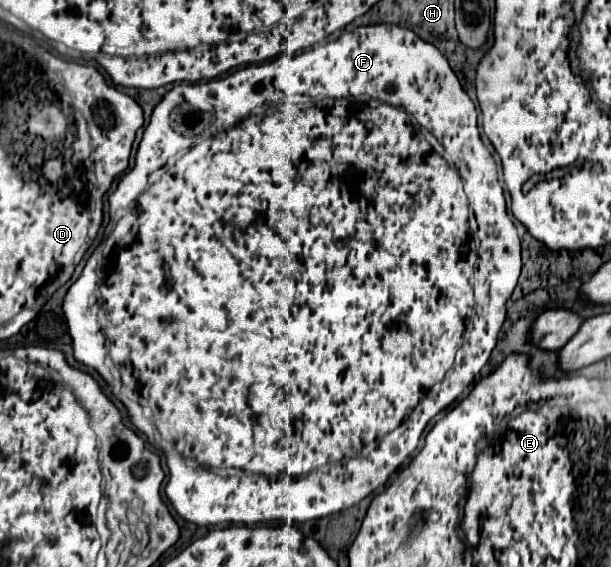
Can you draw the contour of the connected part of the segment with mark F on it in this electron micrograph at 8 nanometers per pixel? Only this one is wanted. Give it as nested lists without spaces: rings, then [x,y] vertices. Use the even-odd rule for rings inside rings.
[[[390,23],[362,25],[350,33],[342,33],[332,43],[314,47],[300,55],[282,53],[278,59],[274,59],[270,63],[248,65],[244,69],[230,73],[228,77],[222,77],[222,79],[212,79],[208,83],[174,85],[164,95],[164,99],[154,107],[154,111],[150,115],[150,123],[144,127],[144,135],[142,135],[138,151],[136,151],[134,167],[120,179],[116,191],[108,197],[108,203],[110,222],[104,231],[104,238],[107,238],[111,232],[112,235],[104,241],[104,257],[100,251],[93,252],[86,262],[82,275],[72,283],[72,287],[68,289],[68,293],[64,295],[64,301],[62,301],[62,313],[64,313],[66,325],[68,325],[68,333],[74,339],[74,343],[72,343],[74,359],[99,372],[106,383],[107,377],[110,378],[108,385],[113,395],[124,403],[131,423],[139,432],[147,436],[151,445],[153,445],[153,441],[168,443],[167,450],[159,450],[167,460],[170,474],[168,483],[166,483],[166,495],[168,495],[172,507],[176,509],[176,513],[182,519],[196,523],[196,525],[230,525],[230,523],[258,525],[264,521],[304,523],[310,519],[320,519],[320,517],[338,513],[342,509],[348,509],[348,507],[360,503],[370,493],[374,493],[378,487],[382,487],[390,479],[390,475],[394,471],[398,471],[398,467],[406,459],[410,459],[412,453],[418,449],[422,431],[428,425],[428,421],[434,415],[438,415],[440,411],[444,411],[450,403],[454,403],[460,397],[460,393],[482,371],[482,367],[488,363],[488,357],[496,345],[500,327],[506,319],[506,303],[512,297],[512,291],[518,283],[520,267],[522,267],[520,239],[518,239],[514,223],[510,221],[510,217],[506,213],[506,203],[504,203],[502,187],[498,181],[497,165],[494,163],[490,151],[484,147],[484,143],[480,139],[478,125],[476,125],[476,107],[474,107],[472,99],[462,89],[462,85],[460,85],[458,77],[454,75],[454,71],[450,69],[446,57],[432,43],[420,39],[410,29],[390,25]],[[426,133],[432,133],[434,139],[444,147],[446,157],[436,153],[434,145],[426,139]],[[108,355],[114,363],[114,368],[106,364]]]

